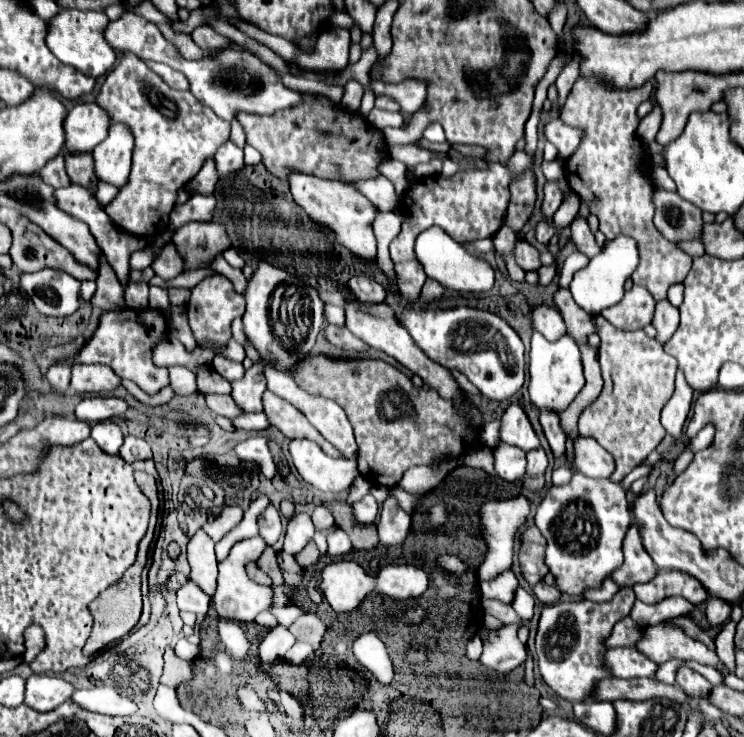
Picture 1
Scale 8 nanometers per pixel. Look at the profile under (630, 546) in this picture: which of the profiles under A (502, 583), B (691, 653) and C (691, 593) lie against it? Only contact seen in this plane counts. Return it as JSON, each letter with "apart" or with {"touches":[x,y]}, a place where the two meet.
{"A":"apart","B":"apart","C":{"touches":[646,581]}}

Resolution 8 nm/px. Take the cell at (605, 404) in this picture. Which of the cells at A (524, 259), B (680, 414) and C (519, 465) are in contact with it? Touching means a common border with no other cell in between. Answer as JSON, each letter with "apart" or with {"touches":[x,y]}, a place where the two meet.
{"A":"apart","B":{"touches":[665,403]},"C":"apart"}

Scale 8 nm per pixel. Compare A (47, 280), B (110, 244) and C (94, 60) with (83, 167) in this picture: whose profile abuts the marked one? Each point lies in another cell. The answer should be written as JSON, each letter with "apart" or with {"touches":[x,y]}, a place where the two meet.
{"A":"apart","B":{"touches":[82,187]},"C":"apart"}

